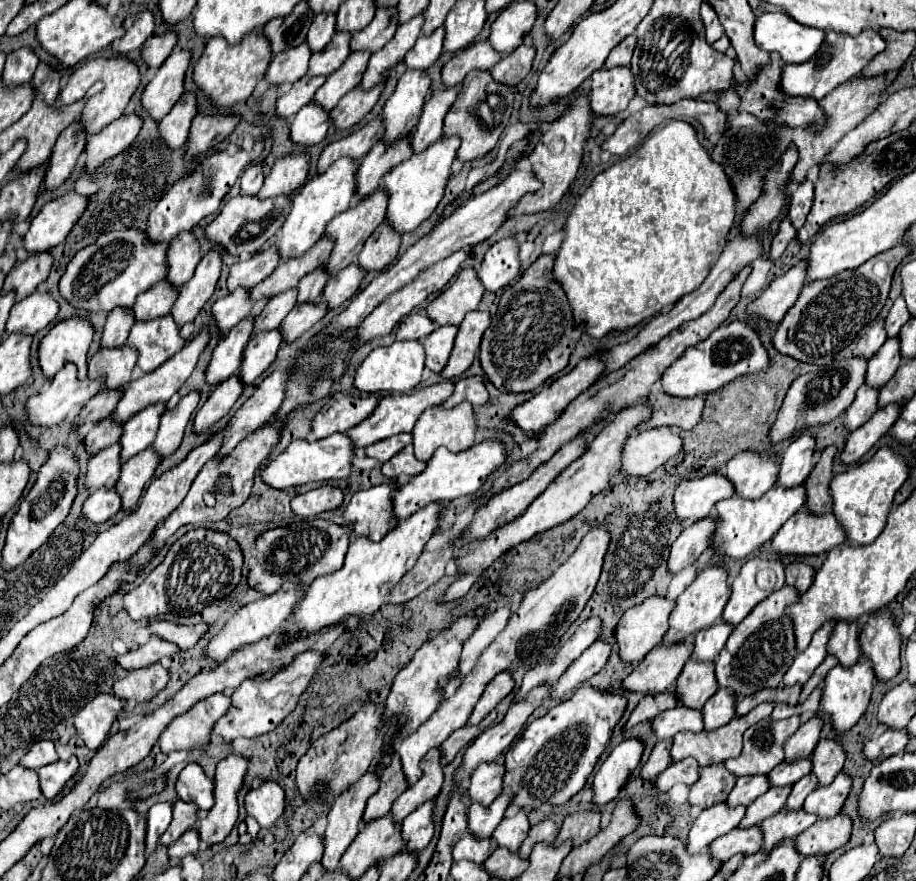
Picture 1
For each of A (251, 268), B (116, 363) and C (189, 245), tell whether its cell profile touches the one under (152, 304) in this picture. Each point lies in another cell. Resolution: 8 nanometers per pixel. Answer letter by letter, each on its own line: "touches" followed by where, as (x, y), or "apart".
A: apart
B: apart
C: touches (171, 282)

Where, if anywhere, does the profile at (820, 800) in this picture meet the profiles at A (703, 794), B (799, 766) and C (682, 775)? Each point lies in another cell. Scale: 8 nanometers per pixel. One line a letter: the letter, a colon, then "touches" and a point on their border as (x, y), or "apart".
A: apart
B: apart
C: apart

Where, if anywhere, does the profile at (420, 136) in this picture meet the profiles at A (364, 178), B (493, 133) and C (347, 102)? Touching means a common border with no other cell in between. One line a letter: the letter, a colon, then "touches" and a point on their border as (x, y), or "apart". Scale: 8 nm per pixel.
A: touches (411, 143)
B: touches (450, 109)
C: apart

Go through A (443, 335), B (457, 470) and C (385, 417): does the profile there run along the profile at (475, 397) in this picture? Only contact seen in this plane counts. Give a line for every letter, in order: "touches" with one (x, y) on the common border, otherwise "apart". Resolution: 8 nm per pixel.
A: apart
B: apart
C: touches (450, 394)

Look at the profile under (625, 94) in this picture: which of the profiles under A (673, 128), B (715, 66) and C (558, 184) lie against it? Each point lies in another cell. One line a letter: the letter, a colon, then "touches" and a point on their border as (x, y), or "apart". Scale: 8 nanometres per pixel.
A: apart
B: touches (633, 79)
C: touches (589, 106)

